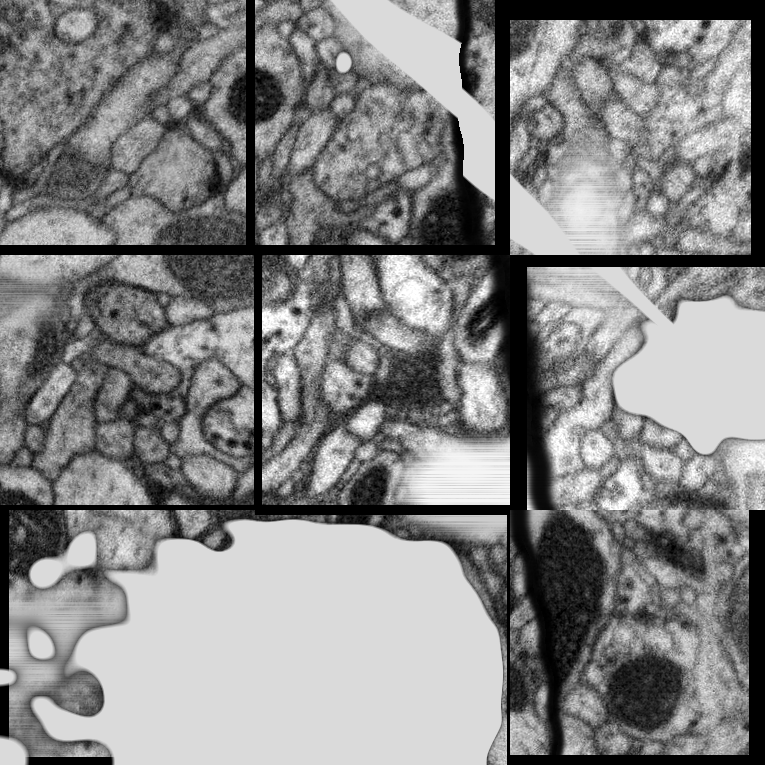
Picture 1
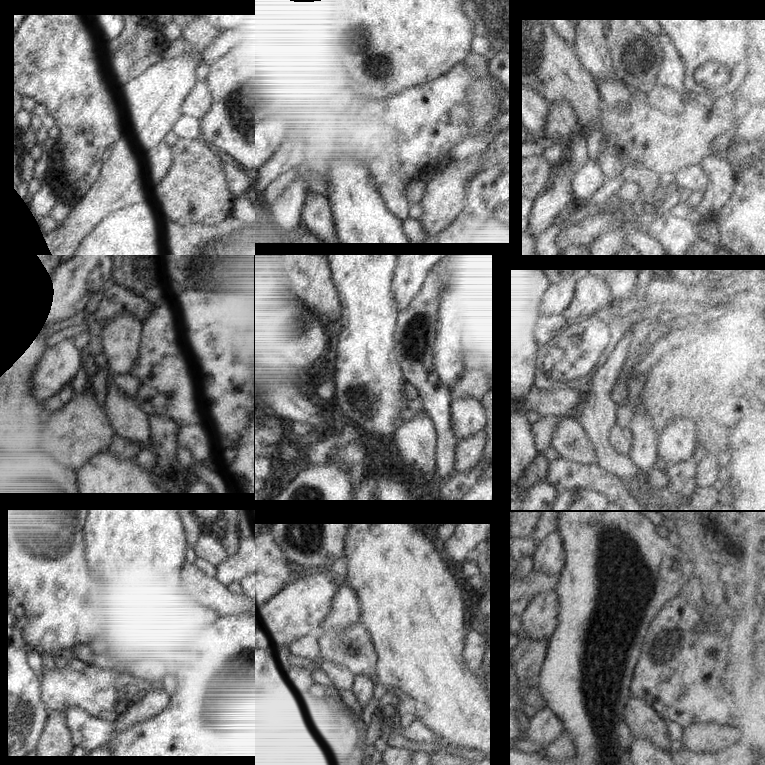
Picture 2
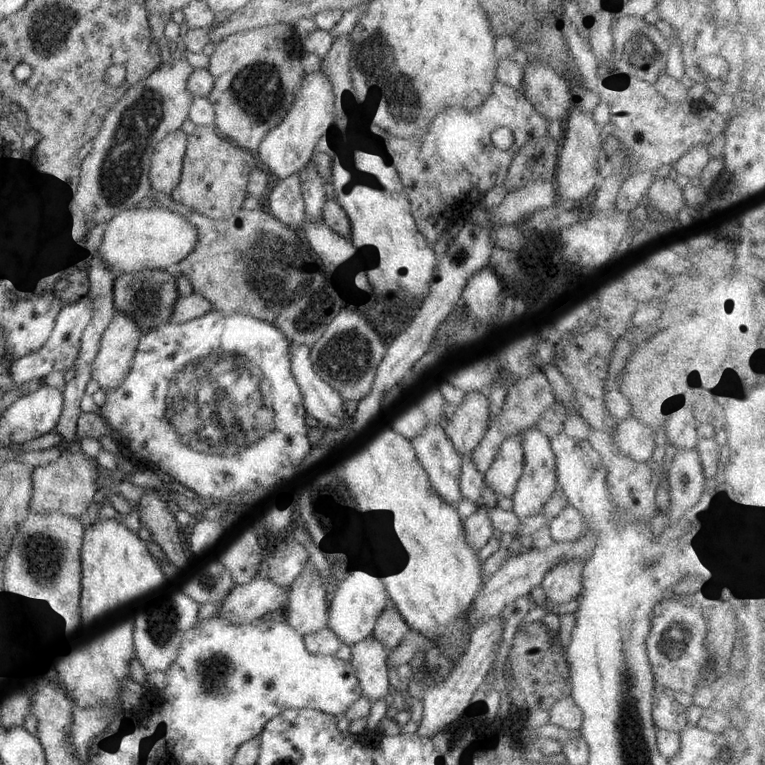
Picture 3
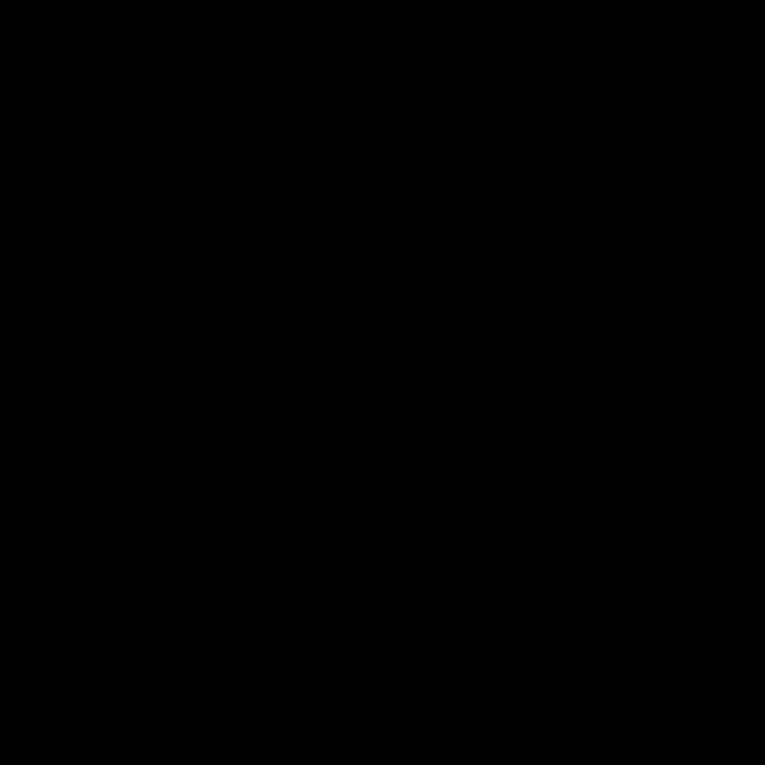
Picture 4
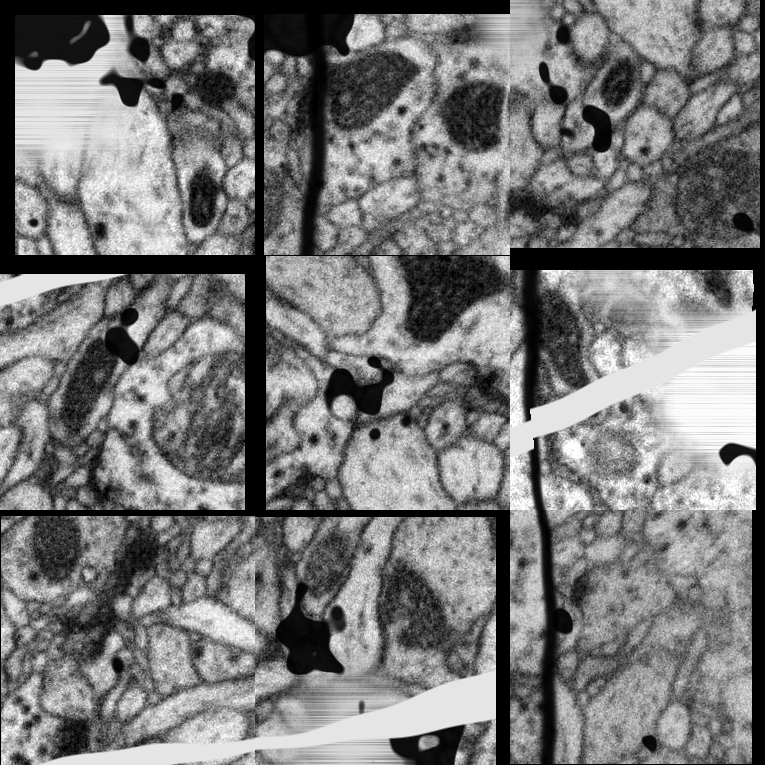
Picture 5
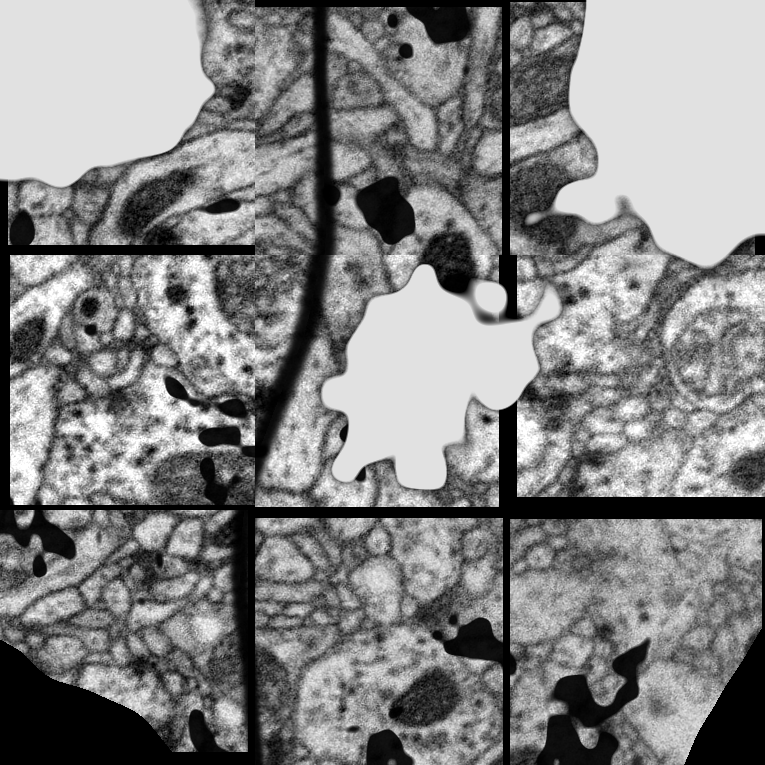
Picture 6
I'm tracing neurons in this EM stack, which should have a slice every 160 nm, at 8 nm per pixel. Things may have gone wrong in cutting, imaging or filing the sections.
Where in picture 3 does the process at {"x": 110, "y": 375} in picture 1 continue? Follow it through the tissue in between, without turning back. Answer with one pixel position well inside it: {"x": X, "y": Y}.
{"x": 111, "y": 367}

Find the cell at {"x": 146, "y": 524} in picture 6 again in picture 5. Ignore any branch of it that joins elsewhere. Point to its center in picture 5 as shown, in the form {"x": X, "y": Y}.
{"x": 547, "y": 120}

